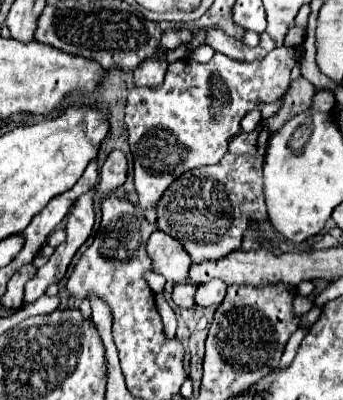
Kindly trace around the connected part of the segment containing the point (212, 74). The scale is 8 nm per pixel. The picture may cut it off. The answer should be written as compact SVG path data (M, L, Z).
M270 51L260 61L236 61L216 53L208 63L180 59L168 65L164 85L158 89L134 87L126 101L124 123L134 155L134 185L138 209L156 211L164 191L186 171L216 165L228 151L230 139L240 131L240 119L260 103L280 99L290 85L294 51Z

